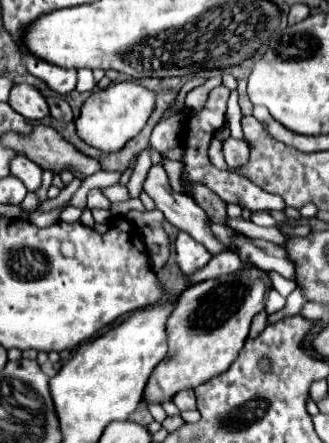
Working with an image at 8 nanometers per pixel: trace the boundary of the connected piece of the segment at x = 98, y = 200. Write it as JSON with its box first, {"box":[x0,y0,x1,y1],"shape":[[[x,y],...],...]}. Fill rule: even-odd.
{"box":[87,190,109,210],"shape":[[[91,190],[89,192],[89,200],[87,200],[87,208],[95,210],[95,208],[107,208],[109,210],[109,200],[101,194],[101,190]]]}

